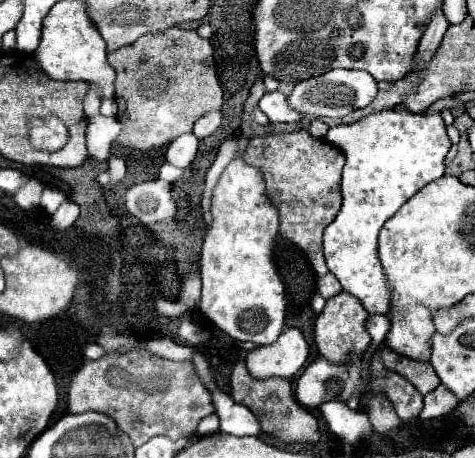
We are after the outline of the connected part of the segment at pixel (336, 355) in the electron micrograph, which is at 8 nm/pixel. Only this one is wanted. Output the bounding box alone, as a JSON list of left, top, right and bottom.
[315,293,371,363]

